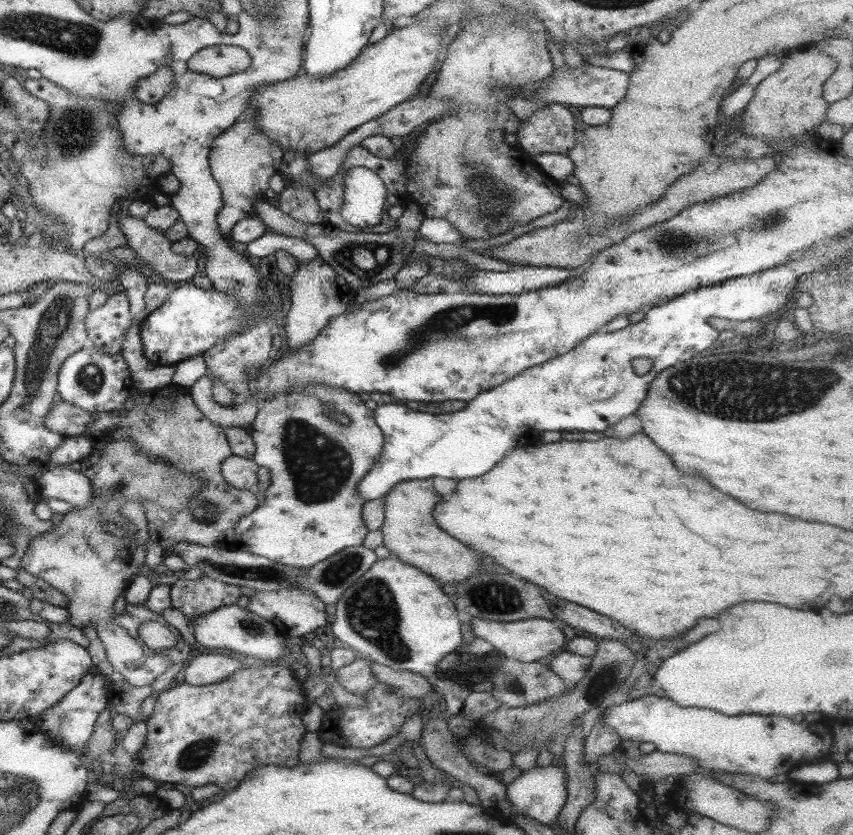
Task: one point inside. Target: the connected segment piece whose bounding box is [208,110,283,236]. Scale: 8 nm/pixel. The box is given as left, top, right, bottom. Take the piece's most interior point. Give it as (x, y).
(241, 160)

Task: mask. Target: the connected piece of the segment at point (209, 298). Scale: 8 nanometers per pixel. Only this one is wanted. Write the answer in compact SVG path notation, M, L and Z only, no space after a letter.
M189 280L176 284L163 304L147 314L138 328L146 360L155 366L175 366L193 356L202 356L250 324L252 318L247 313L241 314L241 307L231 293L219 293L213 287L204 290Z

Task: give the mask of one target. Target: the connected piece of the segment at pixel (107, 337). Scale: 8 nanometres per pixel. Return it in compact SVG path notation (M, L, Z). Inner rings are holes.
M122 291L109 295L101 306L89 310L83 323L88 344L108 356L119 354L125 332L132 326L128 312L128 300Z

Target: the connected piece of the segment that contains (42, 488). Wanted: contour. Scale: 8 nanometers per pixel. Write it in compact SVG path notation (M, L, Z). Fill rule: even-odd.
M51 466L41 472L34 483L41 499L57 498L79 508L91 504L91 483L78 471Z

